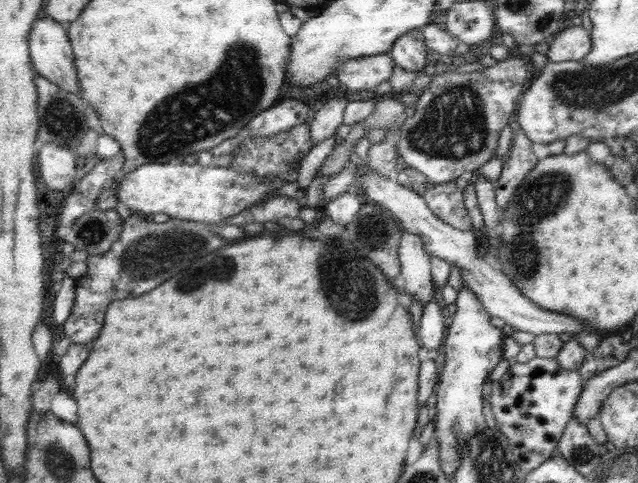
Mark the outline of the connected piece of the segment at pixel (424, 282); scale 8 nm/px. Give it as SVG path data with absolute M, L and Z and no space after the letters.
M404 228L400 257L403 263L405 291L414 295L424 306L428 305L434 299L434 288L437 284L432 271L432 255L426 249L422 237Z

